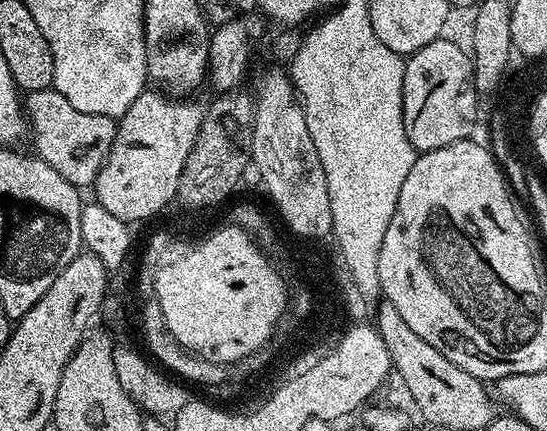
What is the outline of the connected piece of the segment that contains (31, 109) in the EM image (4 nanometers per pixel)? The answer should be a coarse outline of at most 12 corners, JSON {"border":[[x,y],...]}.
{"border":[[54,87],[26,93],[34,151],[65,182],[94,185],[116,121]]}

